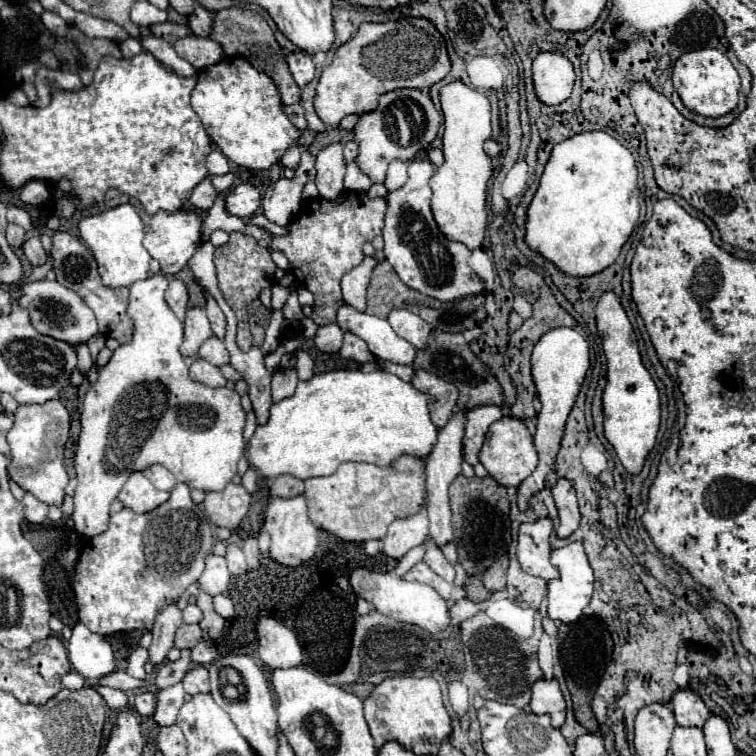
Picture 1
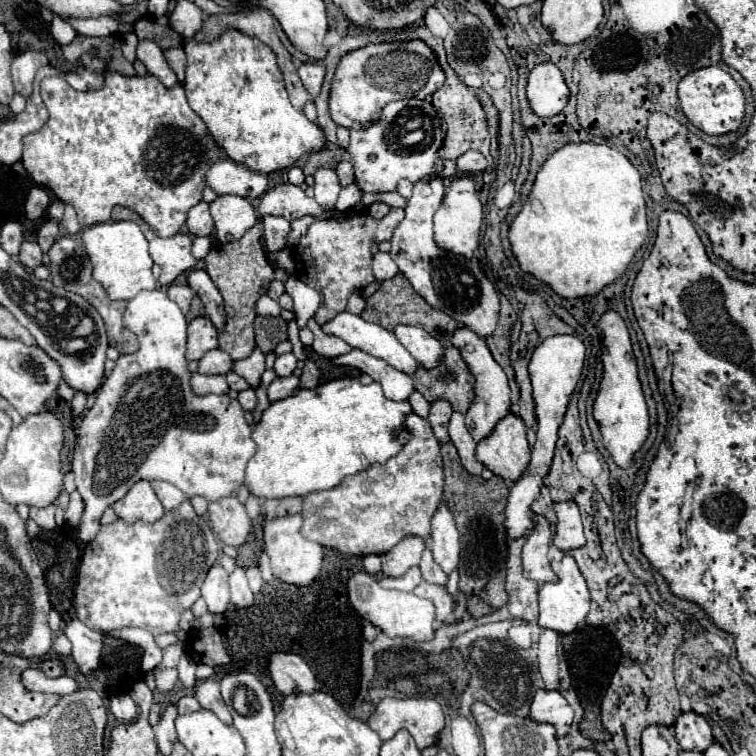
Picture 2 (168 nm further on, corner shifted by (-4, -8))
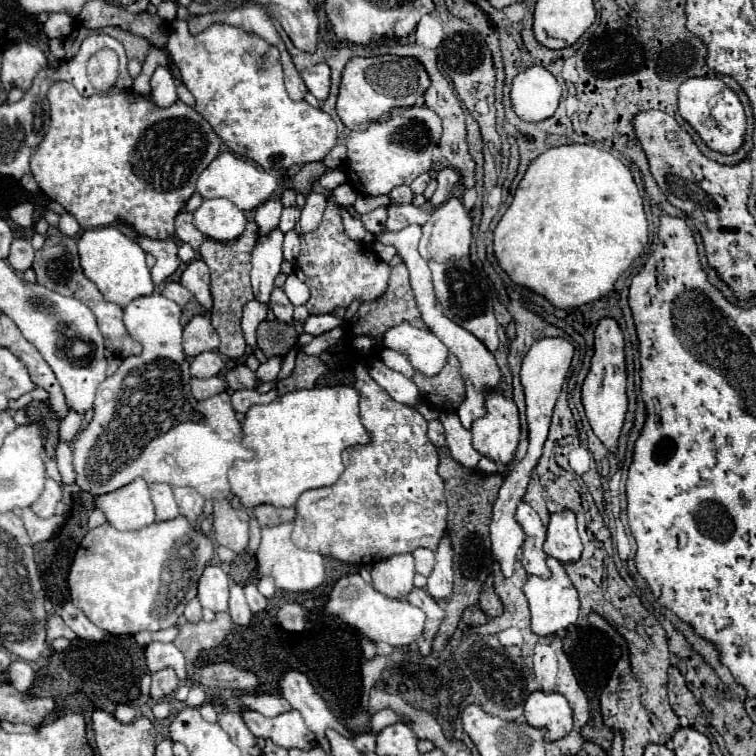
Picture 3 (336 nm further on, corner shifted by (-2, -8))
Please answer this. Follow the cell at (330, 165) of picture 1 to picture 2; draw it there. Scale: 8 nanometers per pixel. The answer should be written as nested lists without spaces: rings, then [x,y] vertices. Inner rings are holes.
[[[319,168],[315,172],[315,200],[317,204],[323,208],[323,210],[333,210],[335,208],[335,202],[337,202],[337,196],[339,196],[339,180],[337,180],[337,174],[335,170],[331,168]]]

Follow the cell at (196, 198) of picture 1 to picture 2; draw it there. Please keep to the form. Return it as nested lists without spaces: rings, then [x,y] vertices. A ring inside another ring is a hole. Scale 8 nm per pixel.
[[[199,202],[197,206],[193,206],[187,214],[187,232],[193,236],[209,236],[209,232],[213,230],[213,218],[209,216],[209,204],[207,202]]]

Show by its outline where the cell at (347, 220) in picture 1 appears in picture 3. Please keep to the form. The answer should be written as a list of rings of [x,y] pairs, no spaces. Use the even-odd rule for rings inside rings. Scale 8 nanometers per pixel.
[[[329,204],[319,228],[301,238],[301,254],[295,260],[295,274],[311,288],[311,298],[305,304],[309,314],[329,314],[335,308],[347,308],[351,300],[375,300],[387,290],[391,266],[383,260],[371,260],[365,246],[351,240],[343,228],[341,214],[335,204]]]

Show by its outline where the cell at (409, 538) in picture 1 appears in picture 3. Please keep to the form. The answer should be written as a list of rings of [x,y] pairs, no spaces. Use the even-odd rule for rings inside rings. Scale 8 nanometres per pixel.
[[[397,554],[373,564],[371,578],[375,590],[389,598],[401,598],[413,588],[415,562],[411,554]]]

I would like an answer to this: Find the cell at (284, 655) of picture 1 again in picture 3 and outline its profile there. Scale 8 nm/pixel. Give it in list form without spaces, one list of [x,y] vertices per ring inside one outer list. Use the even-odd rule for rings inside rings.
[[[297,670],[283,672],[279,678],[279,690],[281,690],[283,698],[295,710],[301,712],[301,716],[305,718],[305,724],[309,726],[309,730],[313,730],[317,734],[317,740],[327,750],[327,754],[329,754],[329,746],[325,740],[327,728],[335,728],[341,734],[349,734],[349,730],[333,716],[333,712],[327,708],[325,700],[315,692],[313,684],[309,682],[309,678],[303,672],[297,672]]]

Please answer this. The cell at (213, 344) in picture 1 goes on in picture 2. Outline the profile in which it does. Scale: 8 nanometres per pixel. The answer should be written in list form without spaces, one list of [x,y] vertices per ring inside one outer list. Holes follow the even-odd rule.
[[[209,350],[201,360],[197,372],[201,374],[227,374],[233,368],[233,360],[227,352]]]

